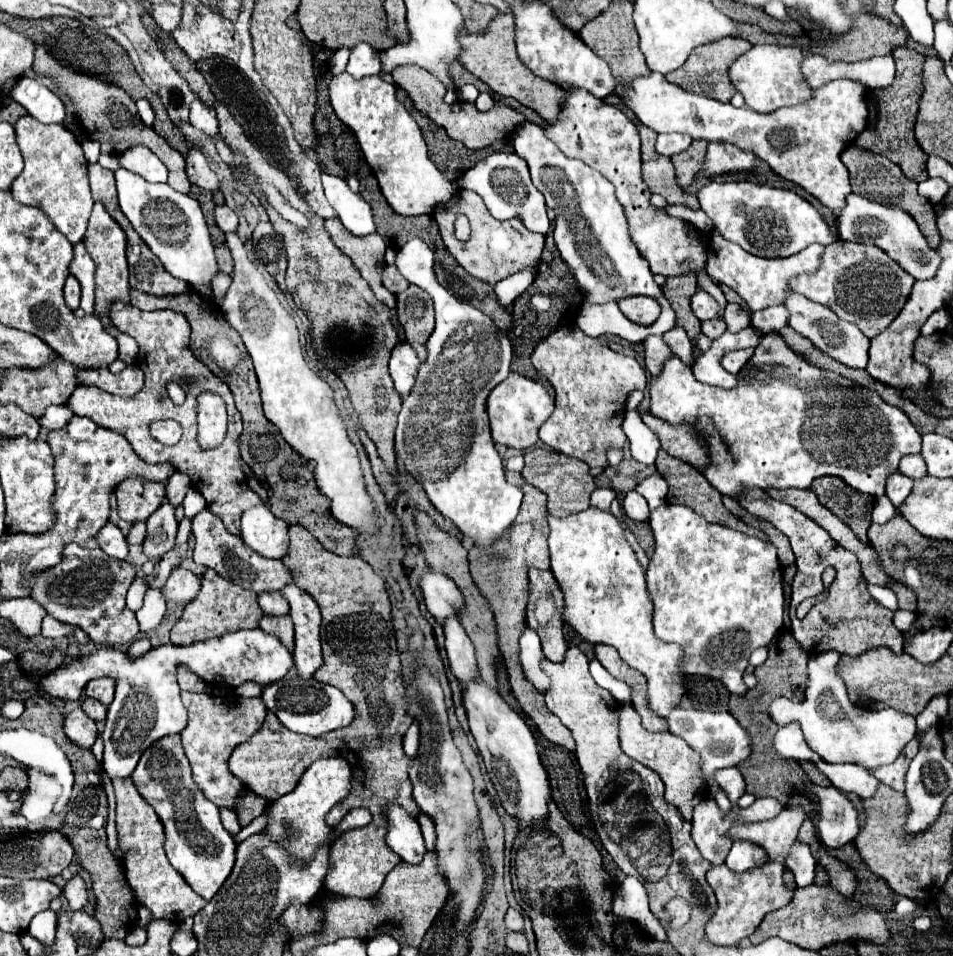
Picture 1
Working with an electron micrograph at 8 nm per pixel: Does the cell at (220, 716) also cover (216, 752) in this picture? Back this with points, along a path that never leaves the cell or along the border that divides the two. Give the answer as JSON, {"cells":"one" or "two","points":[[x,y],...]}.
{"cells":"one","points":[[221,734]]}

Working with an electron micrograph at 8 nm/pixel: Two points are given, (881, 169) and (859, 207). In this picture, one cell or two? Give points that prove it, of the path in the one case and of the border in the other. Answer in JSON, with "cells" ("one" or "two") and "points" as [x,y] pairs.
{"cells":"two","points":[[852,193],[879,202],[879,204],[886,204],[887,206],[906,210],[917,221],[923,236],[925,236],[930,245]]}

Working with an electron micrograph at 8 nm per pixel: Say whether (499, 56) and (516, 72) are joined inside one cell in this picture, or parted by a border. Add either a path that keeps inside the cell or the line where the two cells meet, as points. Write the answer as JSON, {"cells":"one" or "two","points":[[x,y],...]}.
{"cells":"one","points":[[502,70]]}

